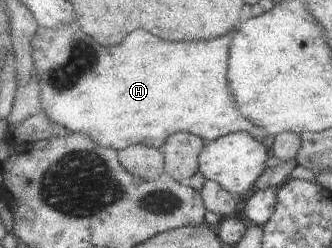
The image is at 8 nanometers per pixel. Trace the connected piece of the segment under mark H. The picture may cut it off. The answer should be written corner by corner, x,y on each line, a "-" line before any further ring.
79,23
73,27
61,25
59,29
39,26
30,41
23,43
30,48
31,79
39,84
41,111
47,111
55,123
63,125
71,133
91,133
99,139
99,143
117,151
135,143
161,149
171,135
179,132
198,135
207,142
241,131
261,143
267,139
263,127
239,113
229,87
229,45
233,43
237,31
219,39
187,43
167,43
147,31
135,31
135,35
129,35
119,47
103,47
81,29

